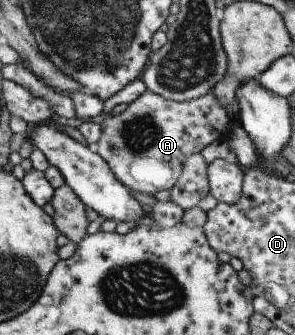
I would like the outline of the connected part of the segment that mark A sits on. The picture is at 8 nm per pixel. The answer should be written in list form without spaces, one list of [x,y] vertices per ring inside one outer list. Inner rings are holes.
[[[151,90],[145,92],[135,99],[128,107],[118,115],[104,117],[102,123],[102,135],[94,149],[112,167],[116,177],[131,190],[141,192],[141,194],[157,194],[161,190],[171,190],[177,184],[185,161],[195,154],[202,154],[203,150],[219,142],[220,139],[230,138],[235,125],[234,118],[230,111],[225,110],[219,104],[219,98],[215,93],[207,94],[197,100],[186,100],[185,102],[175,102],[167,100],[160,94],[155,94]]]

